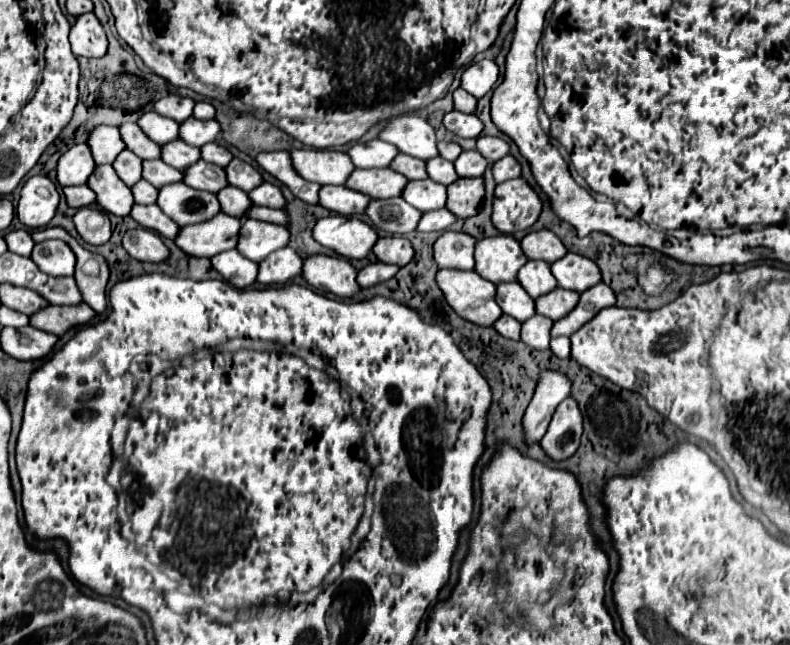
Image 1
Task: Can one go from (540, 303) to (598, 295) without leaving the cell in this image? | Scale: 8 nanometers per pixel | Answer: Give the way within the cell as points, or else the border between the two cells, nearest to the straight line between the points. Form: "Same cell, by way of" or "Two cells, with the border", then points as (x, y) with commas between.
Two cells, with the border (554, 323), (563, 318), (563, 316), (567, 316), (575, 308), (579, 303), (580, 293)

